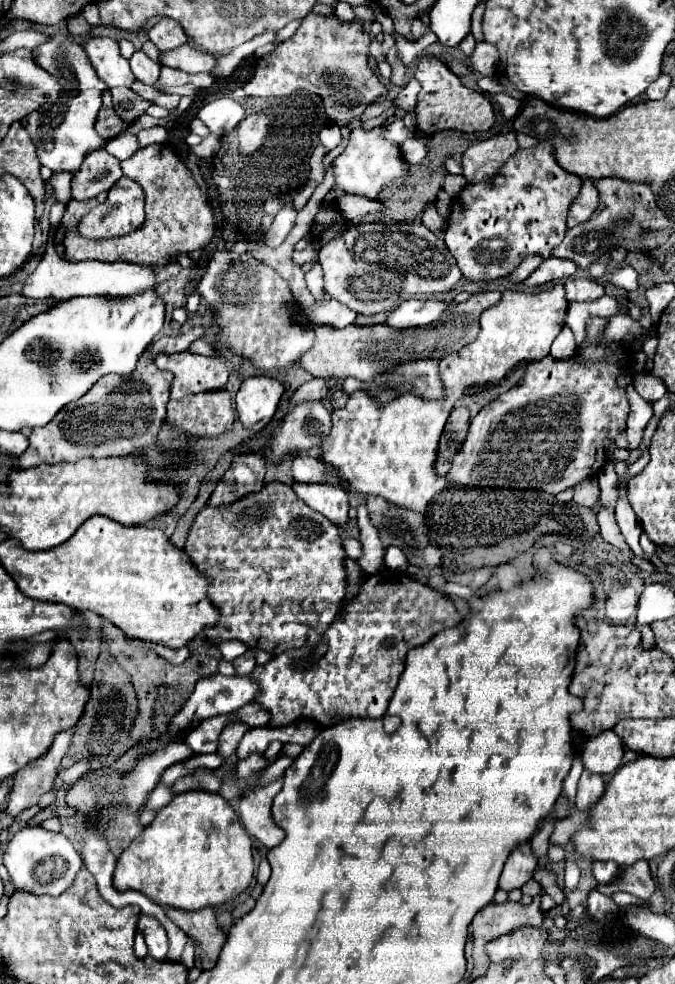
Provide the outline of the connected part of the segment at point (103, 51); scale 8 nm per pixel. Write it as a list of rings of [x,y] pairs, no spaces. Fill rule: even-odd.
[[[95,37],[89,39],[83,47],[99,79],[105,81],[107,87],[119,87],[119,85],[129,87],[133,83],[135,77],[129,69],[129,61],[119,53],[119,47],[113,39]]]

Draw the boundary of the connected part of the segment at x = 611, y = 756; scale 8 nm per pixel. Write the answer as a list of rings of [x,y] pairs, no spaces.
[[[603,731],[591,737],[583,745],[585,767],[605,767],[605,773],[613,773],[623,757],[623,743],[613,731]]]

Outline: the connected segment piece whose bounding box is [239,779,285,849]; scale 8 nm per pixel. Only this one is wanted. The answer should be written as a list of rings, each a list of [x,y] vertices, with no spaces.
[[[281,779],[241,797],[241,823],[245,825],[247,833],[259,839],[267,849],[277,847],[285,839],[285,831],[275,823],[271,815],[271,805],[279,789]]]

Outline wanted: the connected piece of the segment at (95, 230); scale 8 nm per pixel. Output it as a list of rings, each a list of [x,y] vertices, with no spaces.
[[[123,176],[115,183],[115,187],[111,187],[107,199],[81,219],[81,235],[87,235],[89,239],[101,239],[131,233],[145,219],[143,197],[143,189]]]

